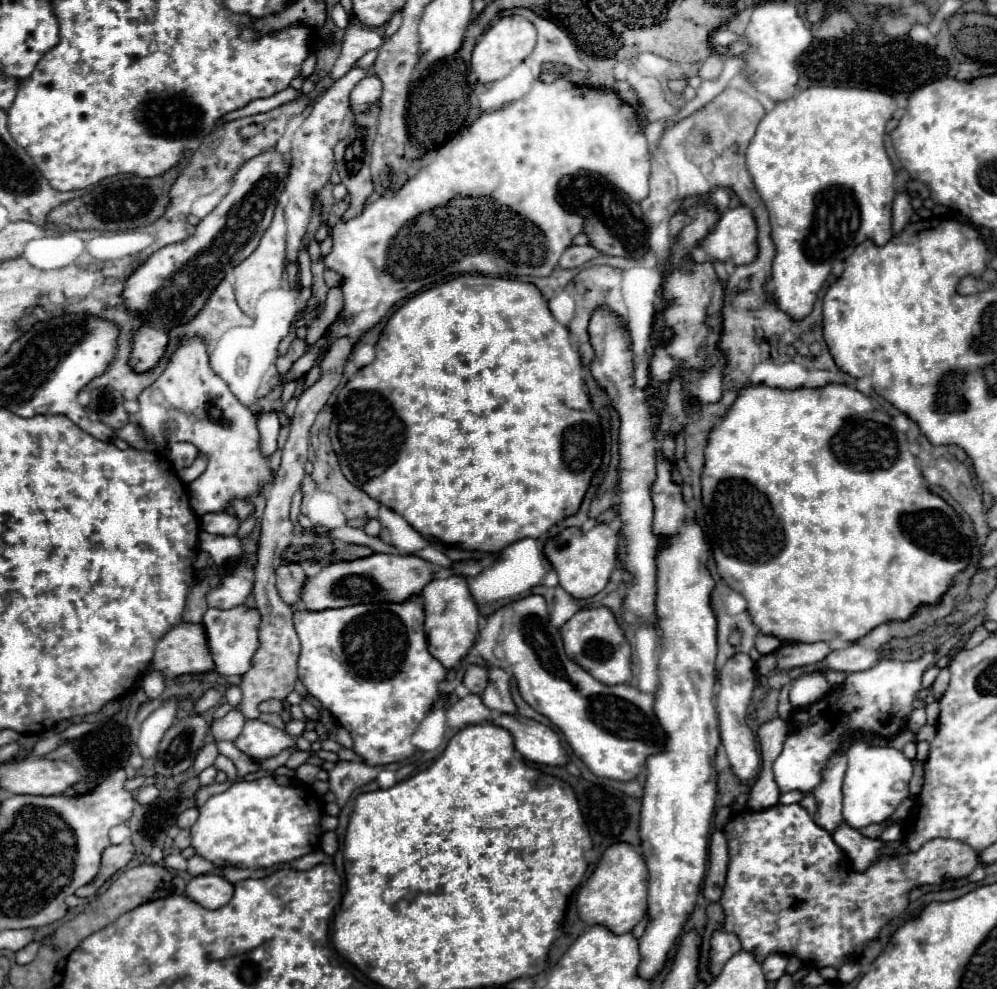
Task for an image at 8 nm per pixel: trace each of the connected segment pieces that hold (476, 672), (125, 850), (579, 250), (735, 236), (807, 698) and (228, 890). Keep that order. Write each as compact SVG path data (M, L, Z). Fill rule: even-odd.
M468 666L464 674L464 686L470 688L472 694L482 694L488 686L488 670L482 666Z
M122 842L122 844L116 844L116 846L108 846L104 850L104 856L102 856L102 866L100 866L100 872L96 874L96 878L86 884L84 888L78 888L74 894L80 896L80 898L88 898L88 896L94 896L98 892L98 888L118 870L122 870L130 860L134 858L134 846L130 842Z
M590 244L586 246L568 246L564 250L564 254L560 256L560 268L576 268L576 266L582 266L584 262L592 260L594 256L598 256L598 250Z
M738 206L726 210L716 220L712 232L702 240L704 252L712 260L750 264L756 258L756 222L752 210Z
M820 672L804 674L794 682L794 686L790 690L790 704L796 708L808 706L808 704L820 700L822 696L826 696L830 692L830 688L832 686Z
M202 874L202 876L192 878L186 884L186 890L182 894L188 896L192 902L200 904L202 908L214 910L214 908L228 904L232 898L232 892L234 892L234 886L228 880L224 880L222 876Z

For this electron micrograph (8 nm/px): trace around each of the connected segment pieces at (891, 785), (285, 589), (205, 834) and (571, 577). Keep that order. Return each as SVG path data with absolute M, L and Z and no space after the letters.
M864 740L848 748L848 768L842 784L842 816L850 828L864 828L884 822L898 804L908 798L908 782L912 778L912 762L896 748L868 746Z
M286 564L276 570L276 588L288 606L296 606L302 598L306 574L300 564Z
M270 776L252 782L246 780L236 782L226 792L208 798L208 802L202 808L198 808L198 812L200 816L196 824L190 828L190 836L192 836L190 846L196 850L198 856L212 862L214 866L230 864L239 868L252 868L252 866L270 868L274 864L286 864L304 854L310 854L320 844L320 834L322 834L320 820L324 812L316 802L316 798L304 792L304 788L300 792L296 786L280 786Z
M596 524L592 530L582 532L580 528L566 528L562 530L558 536L550 538L544 544L544 556L548 558L548 562L552 564L552 568L558 574L558 584L576 600L586 600L590 596L596 596L598 592L602 592L610 580L612 570L618 564L618 532L614 532L608 524Z

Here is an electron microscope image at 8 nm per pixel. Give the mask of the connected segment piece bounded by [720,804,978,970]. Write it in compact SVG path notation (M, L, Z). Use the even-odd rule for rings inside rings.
M776 804L762 812L738 812L724 828L728 840L730 864L724 894L720 904L726 914L724 930L740 938L742 948L752 952L760 964L766 956L778 952L800 958L806 966L816 970L824 966L840 968L848 958L858 958L870 940L878 938L878 932L908 906L908 894L912 888L939 885L948 880L968 876L976 864L978 854L964 842L934 838L926 842L916 854L902 854L894 858L882 858L866 872L854 872L844 865L844 852L836 846L832 836L822 830L812 816L798 804Z

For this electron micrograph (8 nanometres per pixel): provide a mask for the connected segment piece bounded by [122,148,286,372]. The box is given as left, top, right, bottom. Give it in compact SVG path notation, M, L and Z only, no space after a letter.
M276 148L248 160L236 174L236 182L222 202L196 226L196 232L184 242L170 244L154 252L126 282L124 300L130 310L150 312L152 316L136 330L132 366L136 372L150 370L164 354L166 332L172 326L188 322L206 302L226 270L246 260L272 222L276 198L286 180L286 156Z

